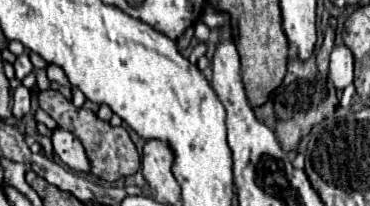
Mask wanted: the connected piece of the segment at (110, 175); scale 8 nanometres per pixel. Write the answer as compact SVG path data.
M54 89L42 91L38 95L38 103L60 125L60 129L74 133L82 141L86 155L90 157L90 163L92 163L92 175L96 175L104 181L118 181L118 179L134 175L138 171L140 155L138 155L138 151L136 151L136 147L124 127L112 127L108 121L98 119L96 113L92 113L84 107L76 109L68 99L64 99L62 93L58 93Z

